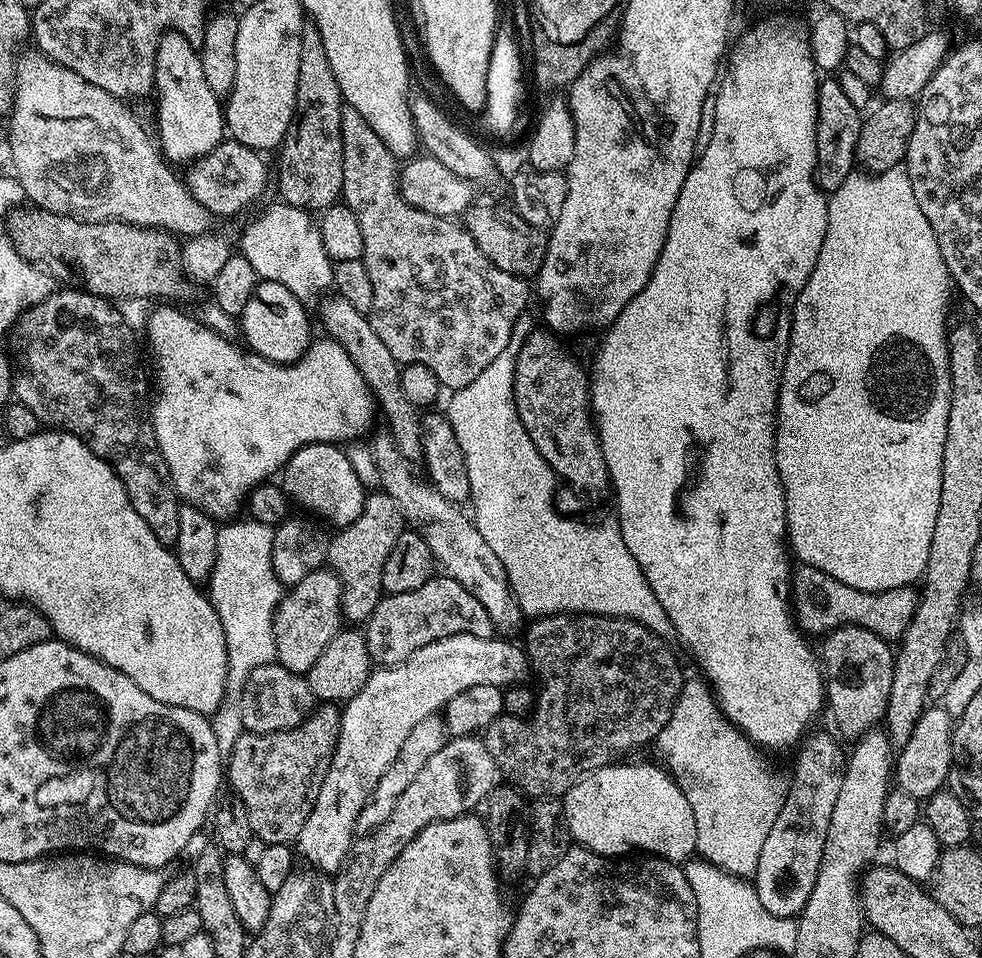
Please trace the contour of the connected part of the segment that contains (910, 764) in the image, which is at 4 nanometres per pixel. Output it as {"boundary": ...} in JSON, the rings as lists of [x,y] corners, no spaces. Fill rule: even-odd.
{"boundary":[[[928,706],[917,725],[914,726],[910,740],[904,748],[899,749],[894,760],[894,780],[906,794],[921,802],[935,792],[941,791],[948,783],[948,775],[952,773],[954,761],[954,717],[943,706]]]}

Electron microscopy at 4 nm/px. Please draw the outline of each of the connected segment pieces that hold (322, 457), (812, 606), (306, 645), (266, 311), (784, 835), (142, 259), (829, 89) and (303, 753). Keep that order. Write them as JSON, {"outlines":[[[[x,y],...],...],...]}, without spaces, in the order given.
{"outlines":[[[[334,444],[302,446],[285,462],[283,476],[284,494],[293,505],[301,504],[302,507],[309,508],[313,517],[321,516],[336,524],[337,529],[354,523],[358,514],[362,514],[366,489],[358,474],[354,474],[354,466],[350,466],[350,458],[343,447]]],[[[800,564],[790,581],[790,603],[801,632],[809,637],[823,637],[843,624],[862,626],[883,640],[901,639],[916,612],[918,592],[915,587],[895,588],[886,592],[863,592],[838,582],[830,574],[809,564]]],[[[325,566],[306,574],[302,582],[291,585],[281,595],[280,605],[274,614],[274,646],[276,647],[275,663],[286,666],[286,670],[306,674],[314,662],[318,662],[322,650],[326,650],[326,642],[334,638],[342,628],[342,586],[331,567]]],[[[260,280],[252,297],[246,302],[246,310],[238,318],[238,328],[244,332],[243,343],[275,364],[292,364],[308,349],[308,312],[305,301],[298,299],[281,283]]],[[[831,731],[814,732],[799,749],[796,777],[792,780],[792,800],[785,799],[780,805],[778,818],[774,818],[774,830],[770,830],[762,845],[754,877],[758,902],[762,902],[770,914],[783,920],[799,917],[814,890],[820,863],[824,860],[830,814],[834,814],[834,802],[838,802],[846,767],[846,752],[840,749],[841,741]]],[[[28,206],[24,213],[12,224],[10,239],[13,246],[30,263],[37,264],[45,272],[55,276],[57,281],[72,286],[83,286],[96,296],[105,297],[113,302],[144,300],[148,296],[165,296],[165,301],[192,300],[198,291],[197,285],[184,275],[180,267],[181,241],[173,233],[158,228],[140,228],[121,220],[76,220],[57,212]]],[[[824,78],[816,85],[816,187],[821,193],[831,194],[846,182],[848,176],[853,175],[857,167],[856,147],[858,146],[858,134],[862,123],[861,109],[854,107],[846,98],[839,79]]],[[[324,702],[312,711],[308,718],[290,730],[278,730],[270,734],[243,732],[226,754],[226,784],[232,787],[231,795],[241,800],[248,808],[250,830],[253,837],[265,844],[286,844],[295,841],[300,835],[310,810],[322,790],[322,782],[330,770],[336,743],[340,737],[341,709],[335,703]]]]}

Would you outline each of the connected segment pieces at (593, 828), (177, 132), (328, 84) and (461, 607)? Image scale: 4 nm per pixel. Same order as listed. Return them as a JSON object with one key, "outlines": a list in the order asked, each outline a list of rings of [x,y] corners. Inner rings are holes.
{"outlines":[[[[613,762],[604,768],[599,768],[581,776],[577,779],[576,785],[564,793],[562,803],[564,805],[564,817],[568,823],[569,837],[579,847],[588,848],[591,852],[597,852],[600,856],[609,858],[624,858],[629,854],[651,854],[659,856],[661,860],[673,862],[684,862],[696,852],[696,827],[694,826],[694,810],[690,810],[690,802],[686,802],[686,794],[681,790],[679,783],[663,767],[655,768],[652,764],[624,764],[628,762]]],[[[169,30],[160,37],[156,51],[156,83],[154,97],[156,96],[156,132],[158,147],[164,153],[165,160],[173,165],[187,165],[193,160],[199,160],[225,139],[226,125],[221,97],[210,90],[206,83],[206,74],[202,71],[202,58],[197,45],[191,44],[181,32]]],[[[308,22],[305,23],[302,30],[302,54],[300,55],[300,61],[298,62],[298,90],[296,91],[296,113],[292,115],[292,125],[289,126],[288,132],[284,136],[284,142],[278,149],[278,155],[280,155],[280,169],[275,169],[274,172],[274,184],[280,187],[279,199],[283,203],[294,206],[295,208],[301,208],[303,212],[309,214],[319,213],[321,210],[328,208],[331,204],[337,203],[342,196],[342,110],[345,108],[344,96],[338,90],[338,78],[334,78],[334,70],[330,70],[330,62],[326,58],[326,50],[322,46],[322,38],[318,34],[315,24]]],[[[433,575],[418,590],[393,592],[381,595],[378,606],[370,614],[363,629],[368,652],[377,665],[400,664],[414,650],[438,642],[438,638],[450,638],[454,634],[474,634],[474,638],[493,638],[494,625],[482,602],[466,590],[453,576]]]]}

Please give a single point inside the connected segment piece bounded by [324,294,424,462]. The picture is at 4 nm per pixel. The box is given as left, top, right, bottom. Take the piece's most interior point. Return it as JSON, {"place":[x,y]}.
{"place":[350,328]}

